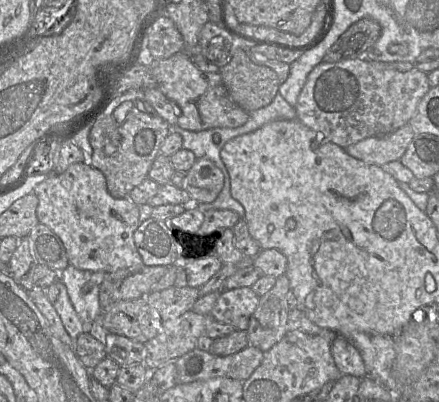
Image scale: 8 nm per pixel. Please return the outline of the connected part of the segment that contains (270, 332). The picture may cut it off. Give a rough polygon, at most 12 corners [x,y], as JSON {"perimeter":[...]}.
{"perimeter":[[285,274],[260,297],[246,330],[266,352],[287,334]]}

